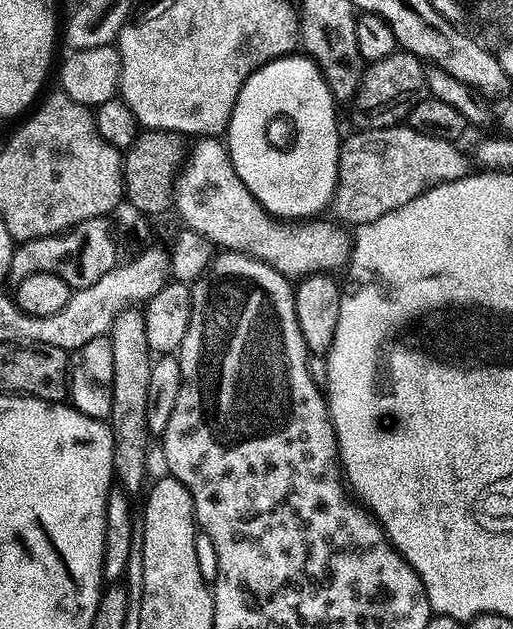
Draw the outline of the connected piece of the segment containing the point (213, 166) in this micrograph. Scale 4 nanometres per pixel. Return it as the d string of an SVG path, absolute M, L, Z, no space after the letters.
M203 137L199 143L190 148L189 162L184 166L175 185L175 197L173 200L174 210L179 210L179 215L183 218L184 228L201 233L210 239L216 248L227 251L238 251L245 255L250 255L253 259L259 259L262 263L268 263L273 269L277 269L288 277L306 277L320 273L335 273L335 270L348 266L353 239L347 235L338 222L330 221L326 223L323 217L311 217L306 221L284 221L268 213L245 189L241 177L231 164L231 157L227 153L226 146L218 138Z

